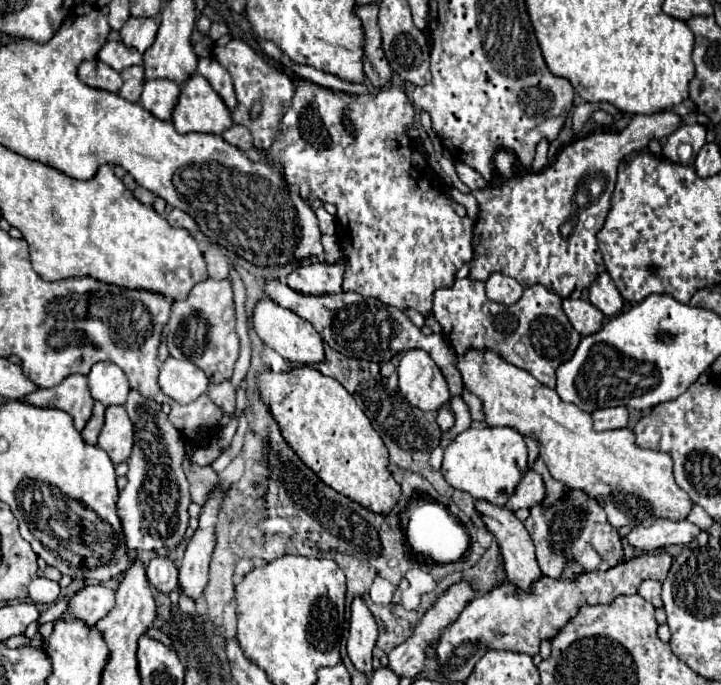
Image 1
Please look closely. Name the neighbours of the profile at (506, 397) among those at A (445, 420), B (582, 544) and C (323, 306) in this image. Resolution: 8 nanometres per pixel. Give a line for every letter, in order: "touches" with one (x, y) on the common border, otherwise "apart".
A: apart
B: touches (597, 502)
C: touches (459, 372)

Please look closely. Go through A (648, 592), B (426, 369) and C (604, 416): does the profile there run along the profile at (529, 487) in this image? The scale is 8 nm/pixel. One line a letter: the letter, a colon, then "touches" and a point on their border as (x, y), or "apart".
A: apart
B: apart
C: apart

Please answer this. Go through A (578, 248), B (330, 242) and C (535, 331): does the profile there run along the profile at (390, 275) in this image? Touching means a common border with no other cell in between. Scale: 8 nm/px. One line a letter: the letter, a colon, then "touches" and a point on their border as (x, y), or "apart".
A: touches (471, 241)
B: touches (340, 245)
C: touches (438, 288)

